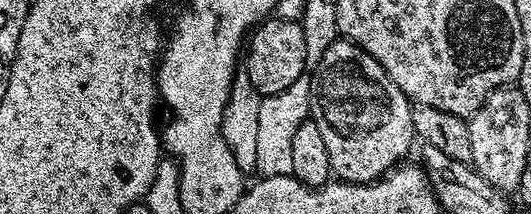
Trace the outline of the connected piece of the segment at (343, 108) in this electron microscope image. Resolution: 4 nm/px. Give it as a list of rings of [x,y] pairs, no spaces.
[[[333,41],[324,51],[318,65],[313,66],[310,82],[310,117],[320,127],[320,136],[328,147],[330,172],[337,180],[349,181],[351,185],[366,185],[369,181],[380,181],[391,169],[407,160],[406,152],[416,142],[412,115],[412,102],[388,79],[388,71],[360,47],[350,41]]]

